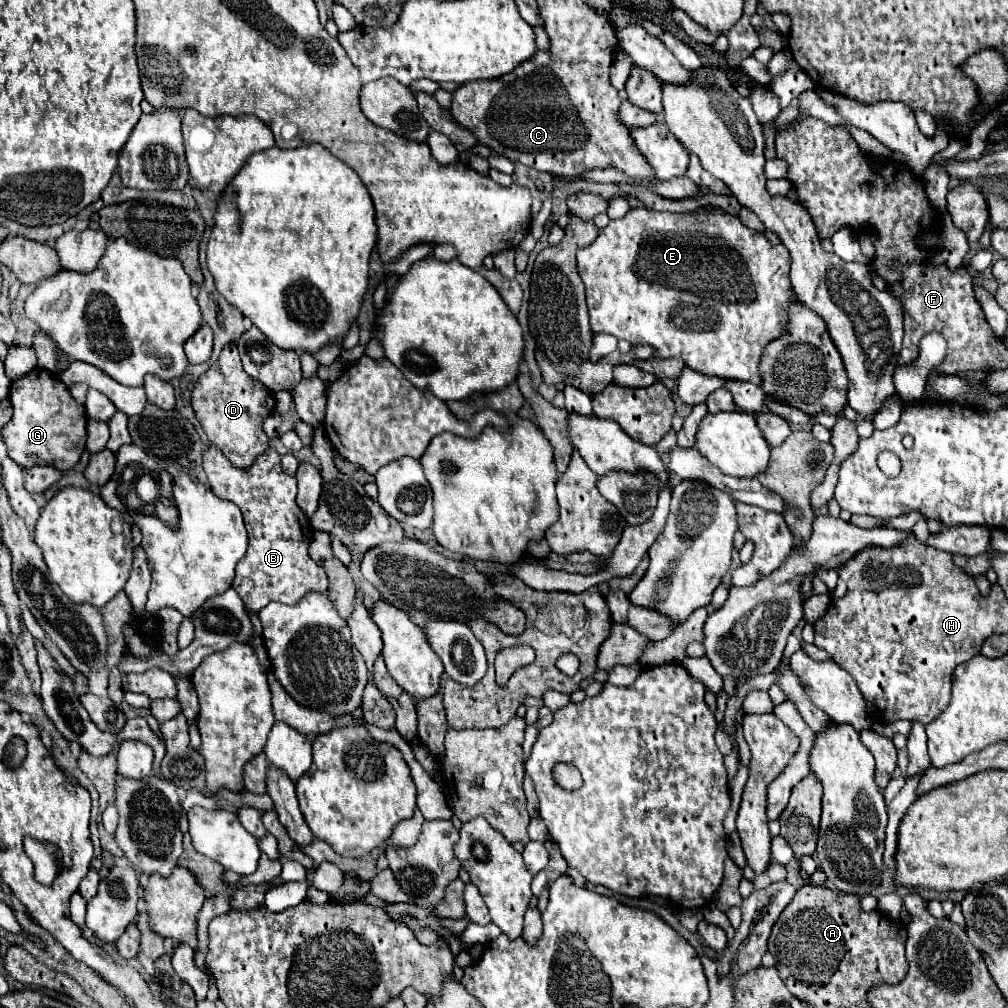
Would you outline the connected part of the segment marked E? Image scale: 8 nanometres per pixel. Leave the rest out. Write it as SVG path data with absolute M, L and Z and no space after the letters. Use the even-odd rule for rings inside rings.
M704 205L704 213L692 211L692 213L668 213L668 211L654 211L646 207L630 209L622 219L612 219L596 237L596 241L590 247L584 247L578 251L578 273L586 285L586 303L590 309L590 325L594 333L610 333L616 339L624 339L632 345L652 345L658 349L658 357L680 357L686 367L692 367L696 371L702 371L706 375L734 375L736 381L750 381L756 385L762 385L760 375L760 359L764 355L764 349L768 343L776 341L784 333L790 331L790 305L800 303L798 295L794 295L792 283L790 283L790 253L786 247L772 245L764 233L758 233L750 227L746 227L740 217L730 215L722 207L716 205Z

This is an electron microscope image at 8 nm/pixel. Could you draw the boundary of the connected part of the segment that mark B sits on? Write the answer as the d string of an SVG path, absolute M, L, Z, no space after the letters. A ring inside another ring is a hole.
M210 445L204 451L204 471L212 493L238 505L244 515L248 549L236 565L232 587L242 597L246 609L258 613L270 601L296 605L310 591L324 593L328 587L326 573L308 557L312 525L296 505L296 479L282 471L280 455L274 449L266 449L250 469L236 469L216 447Z

